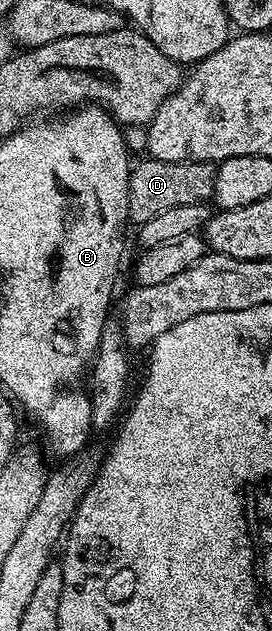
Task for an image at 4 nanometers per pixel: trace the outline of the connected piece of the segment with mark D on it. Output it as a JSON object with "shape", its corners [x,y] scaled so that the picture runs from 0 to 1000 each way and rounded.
{"shape":[[[529,250],[471,274],[471,349],[507,358],[596,339],[596,333],[640,333],[640,326],[765,323],[787,312],[790,281],[794,260],[757,254],[596,257]]]}

